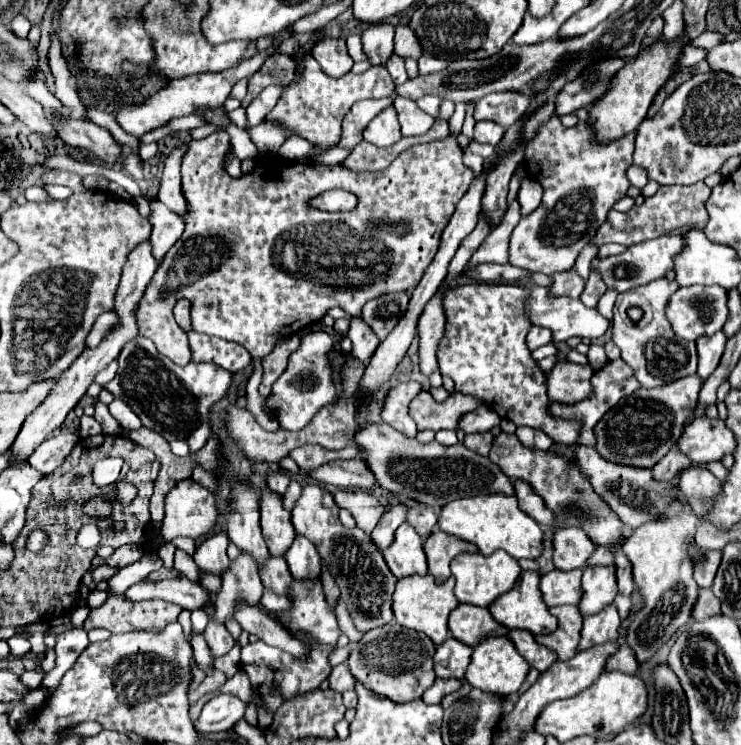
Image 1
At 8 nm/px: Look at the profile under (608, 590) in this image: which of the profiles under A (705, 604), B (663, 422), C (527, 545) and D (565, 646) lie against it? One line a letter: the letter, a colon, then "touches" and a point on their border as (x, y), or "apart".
A: apart
B: apart
C: apart
D: touches (579, 611)

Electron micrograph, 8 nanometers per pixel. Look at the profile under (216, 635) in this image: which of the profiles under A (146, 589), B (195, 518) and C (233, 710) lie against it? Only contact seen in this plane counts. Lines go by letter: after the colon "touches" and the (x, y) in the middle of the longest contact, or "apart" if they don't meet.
A: touches (209, 601)
B: apart
C: apart

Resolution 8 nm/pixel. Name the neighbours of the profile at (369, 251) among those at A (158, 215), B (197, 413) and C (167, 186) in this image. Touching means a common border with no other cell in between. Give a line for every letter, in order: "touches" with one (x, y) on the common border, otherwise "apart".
A: touches (173, 243)
B: touches (187, 361)
C: touches (181, 183)

